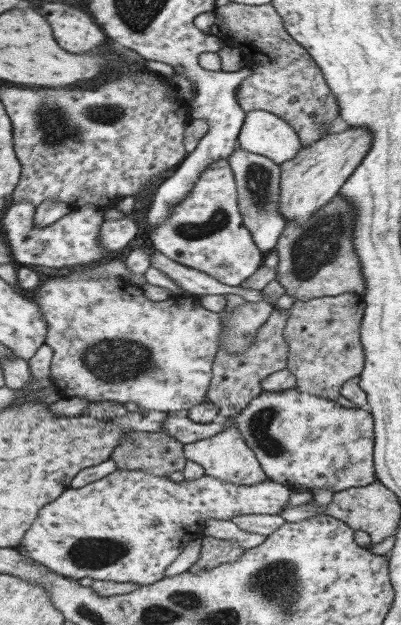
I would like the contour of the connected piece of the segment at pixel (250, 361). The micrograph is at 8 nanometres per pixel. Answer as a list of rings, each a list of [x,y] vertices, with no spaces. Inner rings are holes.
[[[273,308],[265,324],[257,328],[253,344],[250,344],[242,354],[227,354],[226,350],[218,346],[206,392],[206,401],[220,409],[218,419],[228,420],[232,414],[239,413],[250,399],[262,392],[259,382],[263,378],[285,368],[289,347],[283,339],[282,330],[287,320],[288,310]]]

